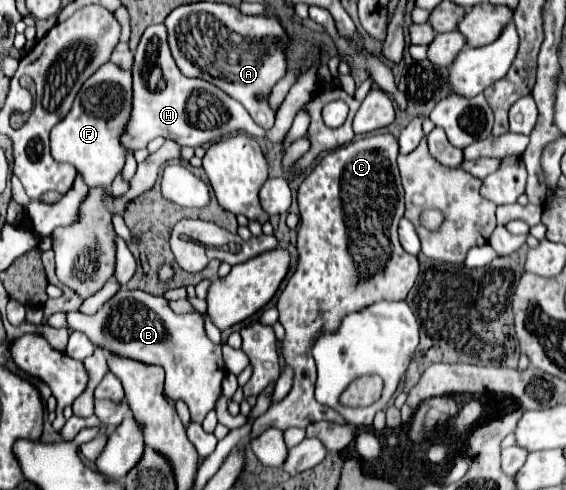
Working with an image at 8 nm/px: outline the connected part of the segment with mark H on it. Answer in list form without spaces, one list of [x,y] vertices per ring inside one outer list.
[[[154,24],[150,28],[146,28],[140,44],[138,44],[138,50],[136,50],[136,58],[134,58],[134,68],[132,68],[132,74],[134,74],[134,102],[132,102],[132,118],[128,122],[128,128],[122,136],[122,144],[134,152],[138,148],[146,148],[148,142],[156,136],[164,136],[164,138],[170,138],[174,142],[178,142],[180,146],[192,146],[192,148],[198,148],[202,144],[212,144],[212,142],[218,142],[220,138],[224,136],[234,136],[234,134],[248,134],[252,138],[264,138],[264,130],[260,126],[254,124],[254,120],[250,118],[250,114],[242,108],[240,102],[236,102],[234,98],[230,98],[226,92],[222,92],[220,88],[216,88],[214,84],[202,80],[202,78],[188,78],[184,76],[172,54],[170,54],[170,46],[168,46],[168,34],[166,34],[166,26],[164,24]]]

